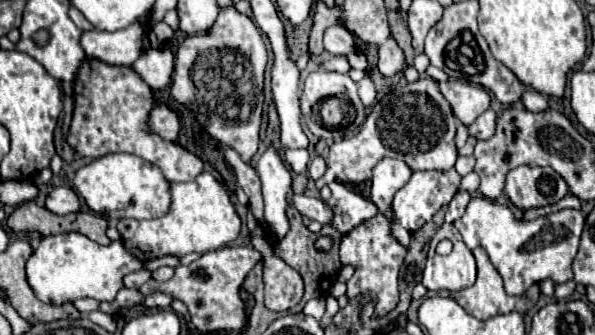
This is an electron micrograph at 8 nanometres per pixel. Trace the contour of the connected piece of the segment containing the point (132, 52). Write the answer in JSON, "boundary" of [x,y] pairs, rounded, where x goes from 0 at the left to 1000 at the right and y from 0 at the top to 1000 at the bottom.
{"boundary":[[[247,54],[230,60],[210,90],[197,96],[139,96],[136,137],[146,167],[193,197],[220,197],[240,155],[237,107],[247,90]]]}

